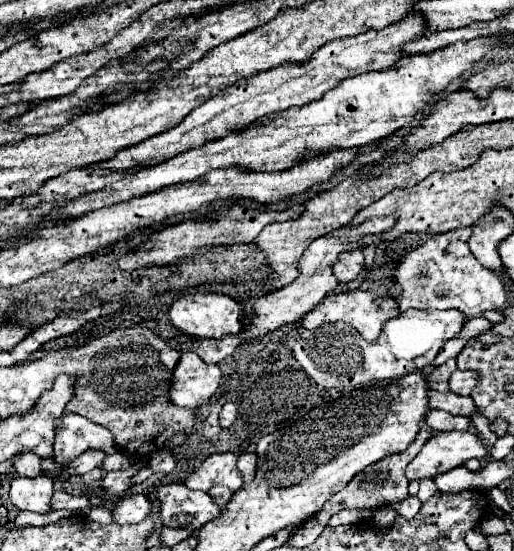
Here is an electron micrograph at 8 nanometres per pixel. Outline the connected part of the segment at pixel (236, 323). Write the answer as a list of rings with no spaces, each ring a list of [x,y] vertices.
[[[204,293],[204,295],[188,295],[180,297],[170,307],[172,323],[186,335],[194,339],[220,339],[240,333],[244,329],[244,315],[242,307],[228,295],[216,295],[216,293]]]

